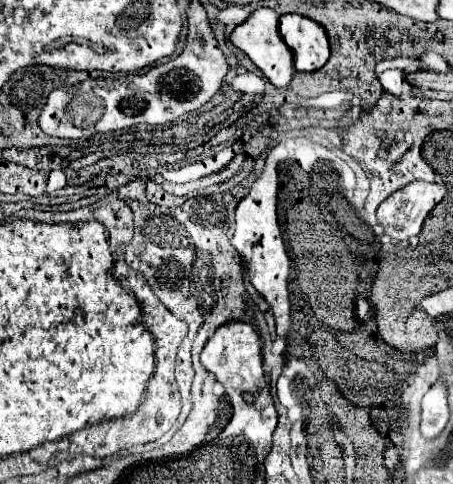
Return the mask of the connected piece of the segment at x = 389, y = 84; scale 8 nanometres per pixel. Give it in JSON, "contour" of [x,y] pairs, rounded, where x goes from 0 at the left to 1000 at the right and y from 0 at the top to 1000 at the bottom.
{"contour":[[[859,143],[859,147],[841,151],[841,155],[832,155],[832,163],[837,163],[837,171],[845,176],[850,188],[859,188],[868,196],[885,196],[885,176],[894,167],[894,151],[890,147]]]}

